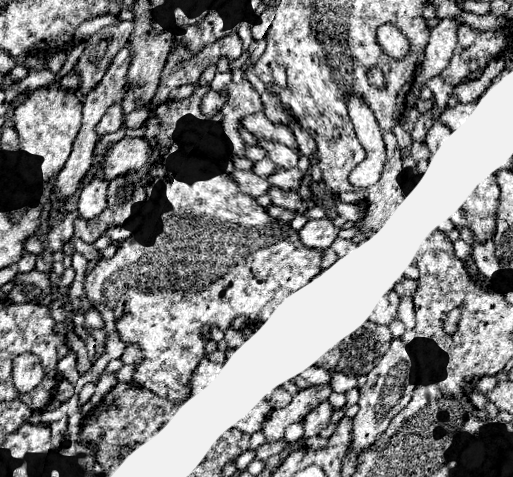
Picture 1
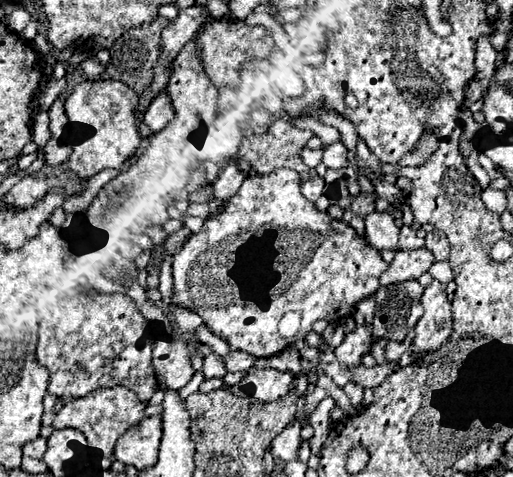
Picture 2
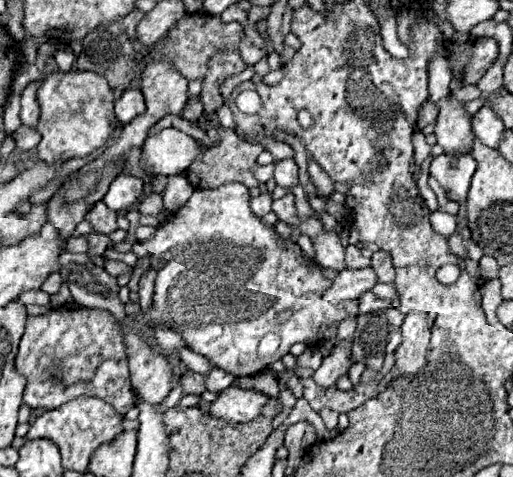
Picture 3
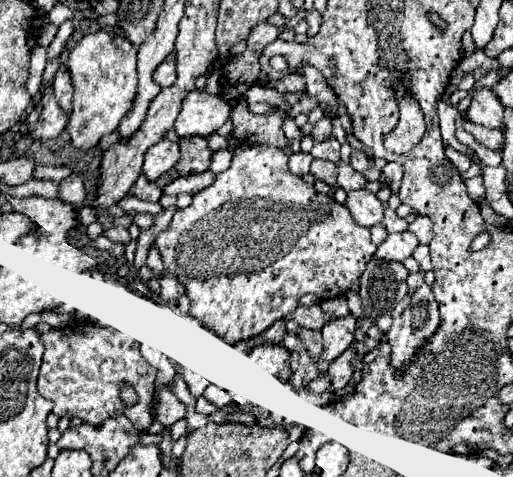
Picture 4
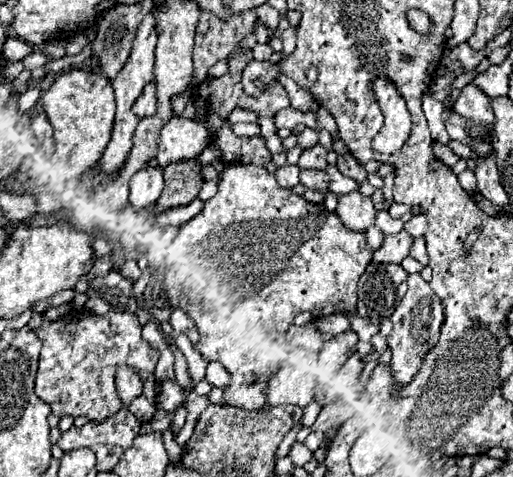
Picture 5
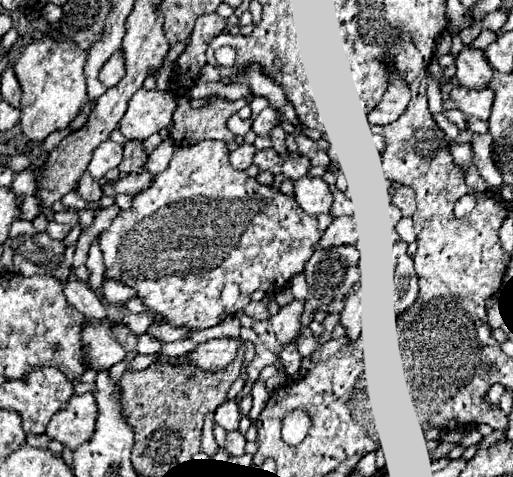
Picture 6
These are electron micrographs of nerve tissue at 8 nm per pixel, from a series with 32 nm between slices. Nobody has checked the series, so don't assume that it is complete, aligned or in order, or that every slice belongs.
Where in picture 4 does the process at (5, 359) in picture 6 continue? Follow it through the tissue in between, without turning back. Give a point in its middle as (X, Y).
(82, 367)

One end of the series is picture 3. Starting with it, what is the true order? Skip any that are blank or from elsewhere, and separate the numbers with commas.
3, 2, 6, 4, 5, 1

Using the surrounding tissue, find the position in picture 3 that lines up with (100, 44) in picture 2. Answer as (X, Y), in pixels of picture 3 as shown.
(74, 34)

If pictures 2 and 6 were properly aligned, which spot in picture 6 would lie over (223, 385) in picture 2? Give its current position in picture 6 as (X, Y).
(163, 358)

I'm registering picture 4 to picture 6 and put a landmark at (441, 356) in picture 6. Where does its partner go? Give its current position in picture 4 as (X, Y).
(458, 382)

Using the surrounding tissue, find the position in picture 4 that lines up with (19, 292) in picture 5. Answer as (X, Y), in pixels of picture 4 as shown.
(24, 296)

